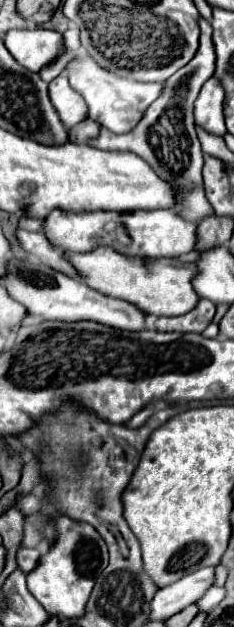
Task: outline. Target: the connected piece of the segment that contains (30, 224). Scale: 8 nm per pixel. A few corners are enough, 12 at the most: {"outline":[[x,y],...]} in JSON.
{"outline":[[19,217],[19,227],[43,231],[43,221],[37,217]]}

